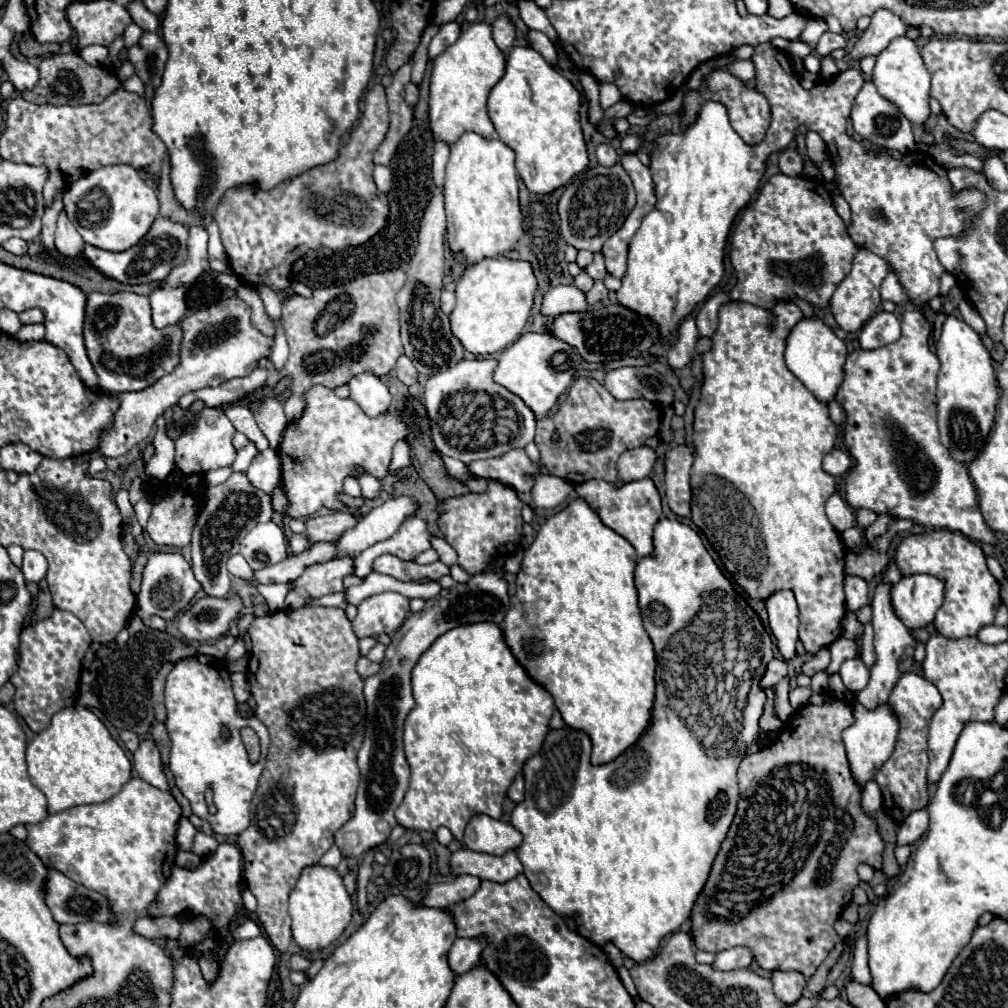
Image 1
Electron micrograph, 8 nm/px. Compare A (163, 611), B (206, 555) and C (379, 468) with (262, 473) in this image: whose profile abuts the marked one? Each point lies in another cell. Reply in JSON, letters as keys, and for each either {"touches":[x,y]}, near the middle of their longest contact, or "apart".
{"A":"apart","B":{"touches":[255,487]},"C":{"touches":[280,465]}}

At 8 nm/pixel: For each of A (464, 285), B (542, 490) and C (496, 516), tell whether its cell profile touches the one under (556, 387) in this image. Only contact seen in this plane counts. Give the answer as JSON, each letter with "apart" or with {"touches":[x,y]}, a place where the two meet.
{"A":{"touches":[514,340]},"B":"apart","C":"apart"}

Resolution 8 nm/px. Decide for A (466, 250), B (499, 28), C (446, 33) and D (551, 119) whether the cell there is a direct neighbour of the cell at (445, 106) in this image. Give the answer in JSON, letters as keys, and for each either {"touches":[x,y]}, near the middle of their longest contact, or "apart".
{"A":{"touches":[472,132]},"B":{"touches":[495,42]},"C":{"touches":[449,45]},"D":{"touches":[489,93]}}

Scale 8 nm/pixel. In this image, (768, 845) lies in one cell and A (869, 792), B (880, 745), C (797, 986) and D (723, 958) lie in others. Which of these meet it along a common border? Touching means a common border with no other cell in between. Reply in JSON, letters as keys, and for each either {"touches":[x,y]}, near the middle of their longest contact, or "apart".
{"A":{"touches":[861,804]},"B":{"touches":[845,749]},"C":{"touches":[791,971]},"D":{"touches":[740,945]}}

